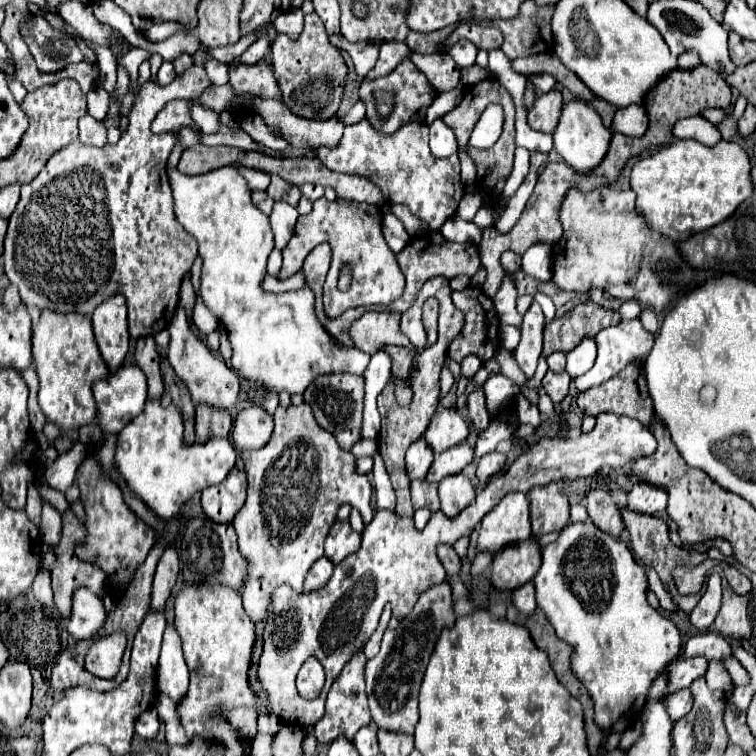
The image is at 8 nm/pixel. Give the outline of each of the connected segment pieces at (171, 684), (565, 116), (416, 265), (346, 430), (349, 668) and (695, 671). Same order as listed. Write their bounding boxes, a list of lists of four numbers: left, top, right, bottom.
[[157,623,189,701],[553,99,611,173],[375,231,481,313],[305,373,365,451],[315,655,373,743],[669,655,709,693]]

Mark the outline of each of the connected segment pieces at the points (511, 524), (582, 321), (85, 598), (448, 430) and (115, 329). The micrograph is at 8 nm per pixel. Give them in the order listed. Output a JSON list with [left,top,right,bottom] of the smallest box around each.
[[477,491,529,553],[543,301,619,357],[69,589,107,641],[423,409,469,455],[93,295,129,371]]

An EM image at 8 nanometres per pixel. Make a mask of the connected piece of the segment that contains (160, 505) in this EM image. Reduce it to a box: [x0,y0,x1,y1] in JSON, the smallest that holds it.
[115,401,235,519]

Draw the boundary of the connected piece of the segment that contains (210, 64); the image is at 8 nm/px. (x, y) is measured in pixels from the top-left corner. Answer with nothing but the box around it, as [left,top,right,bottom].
[205,59,229,86]

